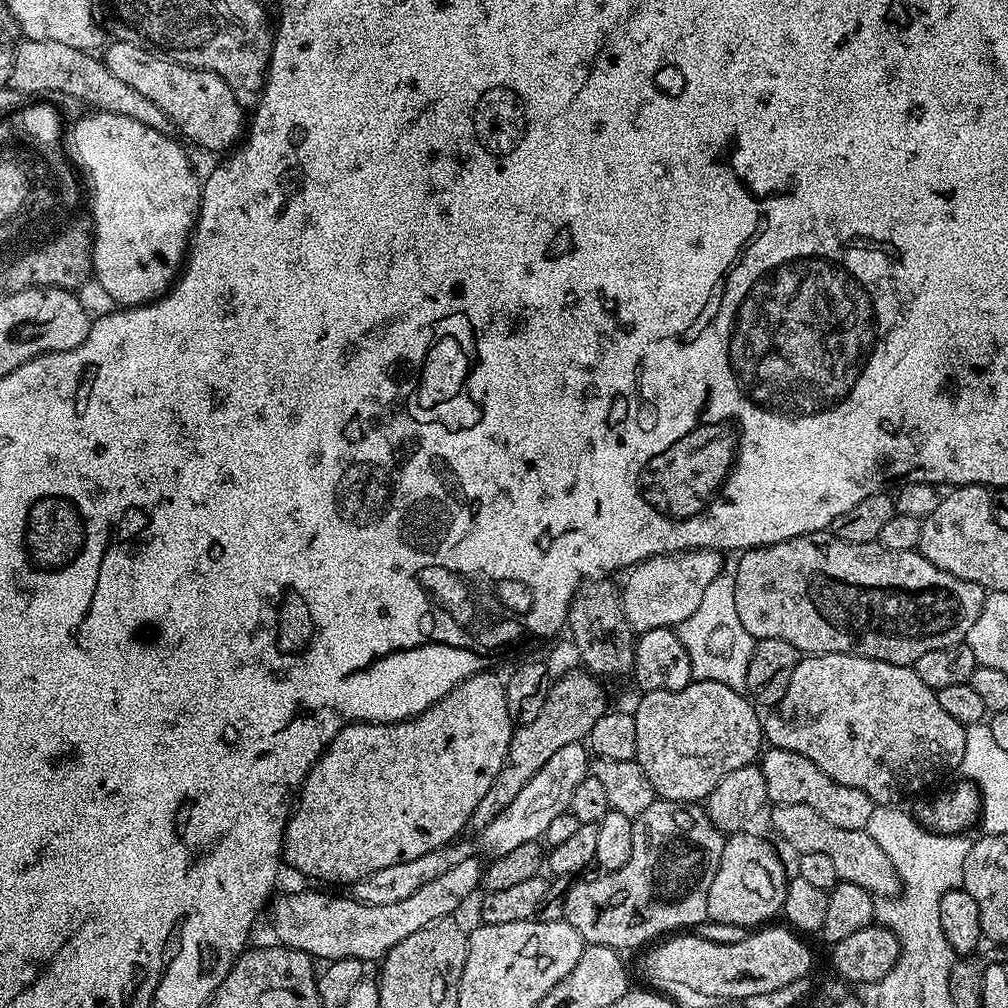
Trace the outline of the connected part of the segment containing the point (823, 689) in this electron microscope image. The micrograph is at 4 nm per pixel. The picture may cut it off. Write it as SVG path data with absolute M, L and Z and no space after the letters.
M822 652L801 658L790 677L790 686L786 686L786 694L767 713L762 727L764 740L771 747L810 758L822 774L842 782L842 786L854 786L854 790L870 794L877 806L895 805L903 796L930 787L947 772L955 773L962 754L966 754L965 725L954 722L942 710L936 691L918 678L915 667L850 654Z

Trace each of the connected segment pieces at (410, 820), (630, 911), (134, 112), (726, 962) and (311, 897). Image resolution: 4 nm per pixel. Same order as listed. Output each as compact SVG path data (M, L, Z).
M481 670L476 676L463 680L446 698L442 698L434 706L424 709L420 716L410 720L401 720L394 724L348 724L330 743L328 749L316 759L316 765L308 772L304 785L300 787L298 799L284 828L283 863L288 864L296 872L304 876L313 876L316 880L329 880L332 884L351 886L356 881L374 874L374 870L386 870L386 866L394 866L398 862L410 862L414 858L422 858L422 854L430 854L455 841L460 831L468 828L470 814L474 814L474 806L490 790L490 782L498 778L498 770L502 770L504 761L508 759L508 747L514 731L510 718L510 710L506 710L506 694L504 680L496 677L488 670Z
M658 798L633 819L632 829L634 846L626 866L604 872L597 880L581 879L576 882L581 884L574 885L564 896L563 919L574 926L588 944L601 944L617 950L643 949L657 938L667 937L677 930L695 929L692 928L695 924L708 920L706 898L710 898L710 882L714 882L714 874L718 874L726 836L712 825L707 811L696 802Z
M21 39L11 49L12 66L8 70L7 83L16 92L28 98L44 98L48 92L70 94L92 110L122 114L126 118L134 118L134 122L142 122L142 126L150 126L158 132L167 133L170 125L166 114L154 106L148 98L142 98L138 90L126 86L126 82L114 78L108 67L99 59L96 60L91 51L65 46L63 42L49 40Z
M761 927L729 944L692 936L696 934L676 934L661 939L647 949L648 957L644 960L644 972L652 983L649 985L660 990L669 981L675 981L727 1002L742 1002L751 995L767 994L809 975L812 972L812 952L800 941L803 939L787 927L772 927Z
M475 855L467 856L458 866L450 866L446 874L438 874L438 878L433 878L426 882L415 894L410 894L410 898L402 898L402 902L393 902L387 906L370 906L352 899L351 895L327 896L324 892L296 892L293 896L284 896L272 908L272 932L277 936L279 943L285 948L293 948L299 952L305 952L307 956L315 958L320 962L330 960L341 960L342 958L354 958L365 962L383 961L398 942L410 938L410 934L430 926L430 922L447 920L455 917L456 911L475 894L476 888L481 887L480 876L484 873L485 865L476 861Z

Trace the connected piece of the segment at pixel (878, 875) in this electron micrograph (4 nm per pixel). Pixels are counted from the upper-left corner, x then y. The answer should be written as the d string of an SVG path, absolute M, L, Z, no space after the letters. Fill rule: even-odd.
M778 804L771 810L773 830L793 848L793 853L827 854L834 858L834 867L838 869L841 881L854 882L854 886L862 886L876 898L899 897L902 885L894 870L894 862L886 858L882 846L870 838L868 831L842 830L842 826L826 822L826 818L811 806Z

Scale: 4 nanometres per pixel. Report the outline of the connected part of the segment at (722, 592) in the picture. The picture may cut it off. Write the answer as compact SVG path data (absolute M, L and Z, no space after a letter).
M721 574L706 586L706 594L702 594L702 602L686 622L678 626L682 646L690 654L692 675L697 680L713 680L737 690L744 688L746 670L750 666L754 641L752 636L742 626L738 614L722 614L720 604L724 596L734 590L735 575Z

